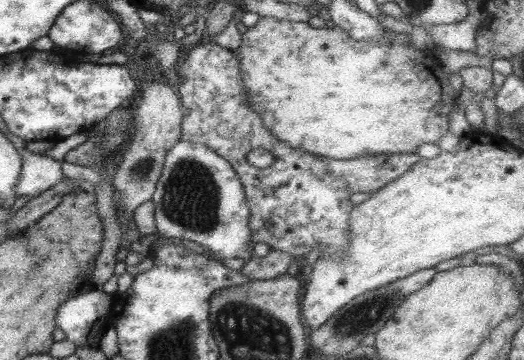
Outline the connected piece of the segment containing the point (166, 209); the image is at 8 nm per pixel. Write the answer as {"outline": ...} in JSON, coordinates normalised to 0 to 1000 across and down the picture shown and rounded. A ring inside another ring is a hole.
{"outline":[[[338,392],[313,436],[309,478],[286,558],[294,572],[298,653],[313,661],[365,667],[391,694],[403,697],[410,714],[456,717],[471,728],[483,703],[479,639],[473,628],[475,575],[468,564],[466,533],[448,478],[433,447],[424,444],[399,408],[368,392]]]}

